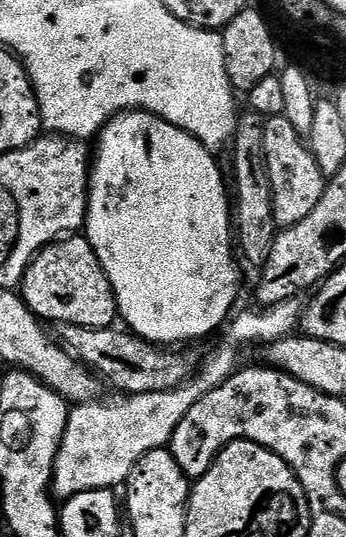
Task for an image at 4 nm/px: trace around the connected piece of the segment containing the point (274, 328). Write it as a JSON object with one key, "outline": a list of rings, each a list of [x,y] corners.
{"outline":[[[300,300],[284,301],[264,307],[250,307],[245,313],[238,313],[228,322],[224,330],[225,338],[221,341],[221,346],[210,355],[204,358],[203,364],[194,372],[188,381],[184,381],[179,387],[169,391],[155,391],[154,393],[135,393],[126,396],[121,401],[113,401],[110,405],[106,403],[94,403],[91,405],[76,406],[69,414],[69,422],[63,435],[63,443],[59,447],[57,463],[53,468],[53,492],[58,498],[68,499],[79,495],[83,491],[95,491],[96,489],[113,489],[117,485],[124,486],[128,482],[131,471],[147,451],[164,449],[168,446],[173,437],[175,427],[183,423],[183,415],[203,399],[215,387],[219,387],[229,377],[237,372],[241,361],[241,349],[248,345],[258,345],[264,347],[270,345],[272,341],[278,341],[284,337],[294,336],[298,328],[303,312],[303,305]]]}

